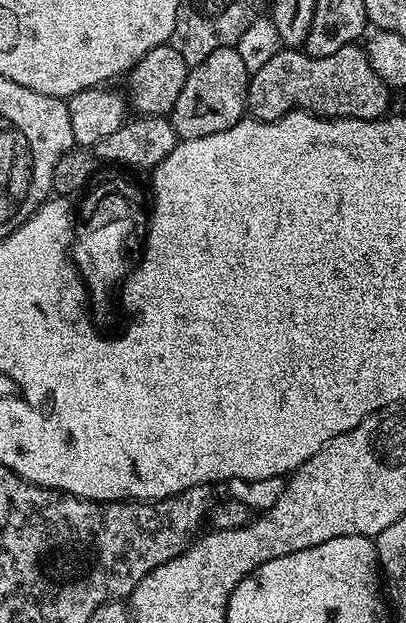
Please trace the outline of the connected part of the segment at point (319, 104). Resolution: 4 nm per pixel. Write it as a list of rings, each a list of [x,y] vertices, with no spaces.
[[[351,43],[330,57],[310,57],[302,49],[281,49],[262,69],[251,72],[248,81],[247,114],[253,119],[269,123],[281,119],[291,111],[307,111],[310,115],[323,115],[326,119],[382,119],[389,114],[388,95],[390,88],[374,73],[370,65],[367,50],[363,46]]]

